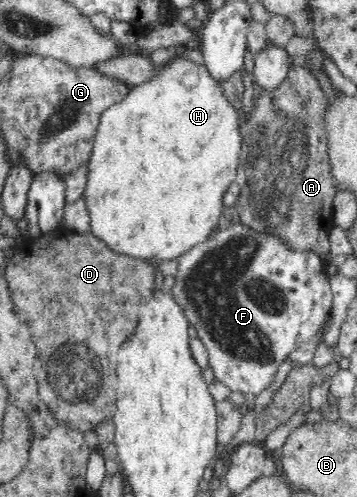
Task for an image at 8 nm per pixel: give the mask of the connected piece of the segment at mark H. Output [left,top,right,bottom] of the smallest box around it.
[86,56,242,259]

